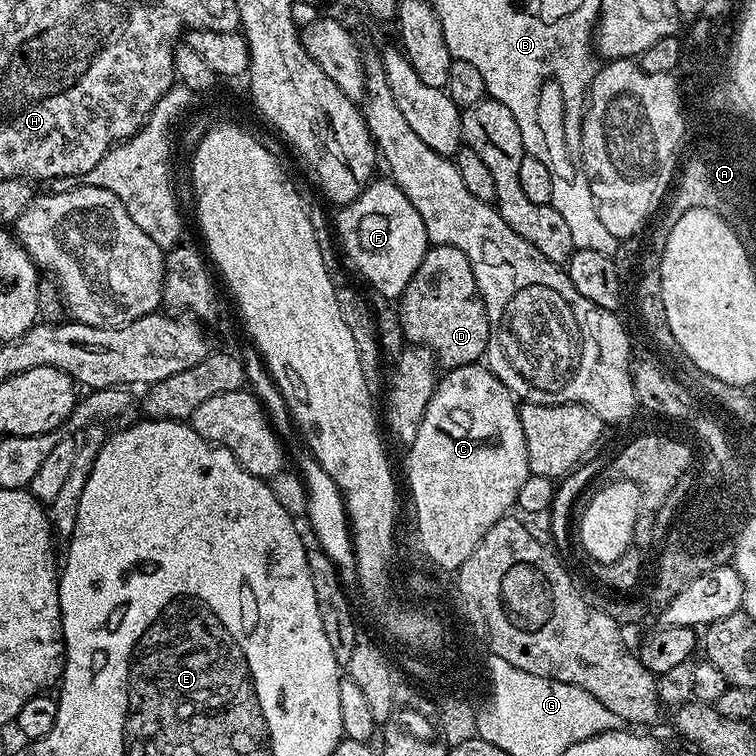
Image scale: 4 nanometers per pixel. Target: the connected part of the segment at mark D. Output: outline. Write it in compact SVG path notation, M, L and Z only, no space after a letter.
M441 244L429 247L422 266L414 270L406 290L399 296L399 304L400 328L407 343L427 348L445 369L475 364L487 353L490 326L486 306L478 282L474 282L474 270L470 270L462 250Z

